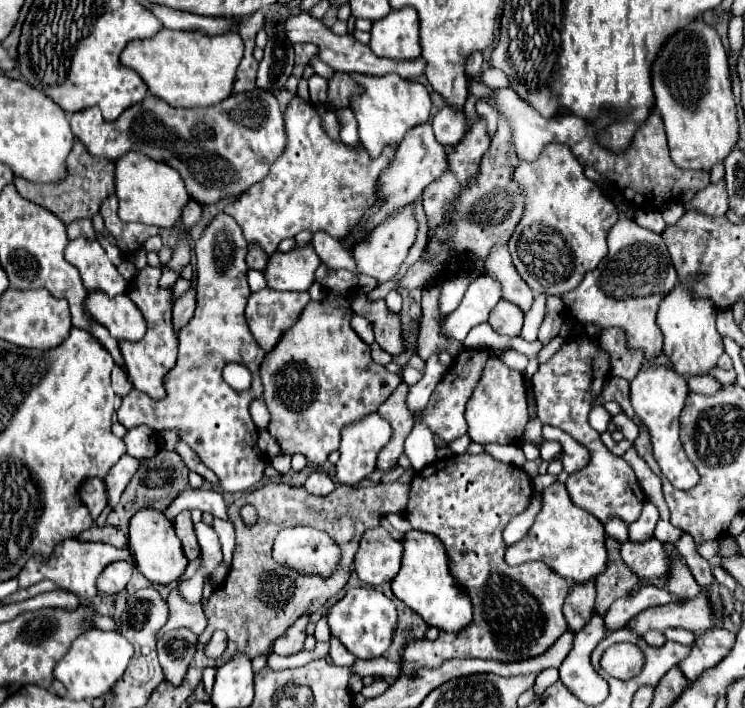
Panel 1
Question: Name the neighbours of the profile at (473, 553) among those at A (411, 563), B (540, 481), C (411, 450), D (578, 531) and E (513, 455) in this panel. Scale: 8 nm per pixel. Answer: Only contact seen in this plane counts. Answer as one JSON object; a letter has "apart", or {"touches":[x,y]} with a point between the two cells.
{"A":{"touches":[452,576]},"B":{"touches":[532,485]},"C":{"touches":[426,465]},"D":{"touches":[538,560]},"E":{"touches":[501,460]}}

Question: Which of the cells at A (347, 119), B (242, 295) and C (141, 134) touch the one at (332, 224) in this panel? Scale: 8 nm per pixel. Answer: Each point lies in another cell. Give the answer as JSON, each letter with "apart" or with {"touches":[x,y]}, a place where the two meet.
{"A":{"touches":[348,145]},"B":{"touches":[238,224]},"C":{"touches":[270,165]}}

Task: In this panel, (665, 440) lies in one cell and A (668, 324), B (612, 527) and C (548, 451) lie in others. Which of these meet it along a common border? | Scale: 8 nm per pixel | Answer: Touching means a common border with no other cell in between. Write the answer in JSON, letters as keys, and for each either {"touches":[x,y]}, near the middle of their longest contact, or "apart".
{"A":{"touches":[677,372]},"B":"apart","C":"apart"}

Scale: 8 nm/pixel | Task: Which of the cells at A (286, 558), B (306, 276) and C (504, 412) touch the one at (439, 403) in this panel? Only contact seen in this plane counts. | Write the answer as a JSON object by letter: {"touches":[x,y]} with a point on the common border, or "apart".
{"A":"apart","B":"apart","C":{"touches":[472,394]}}

